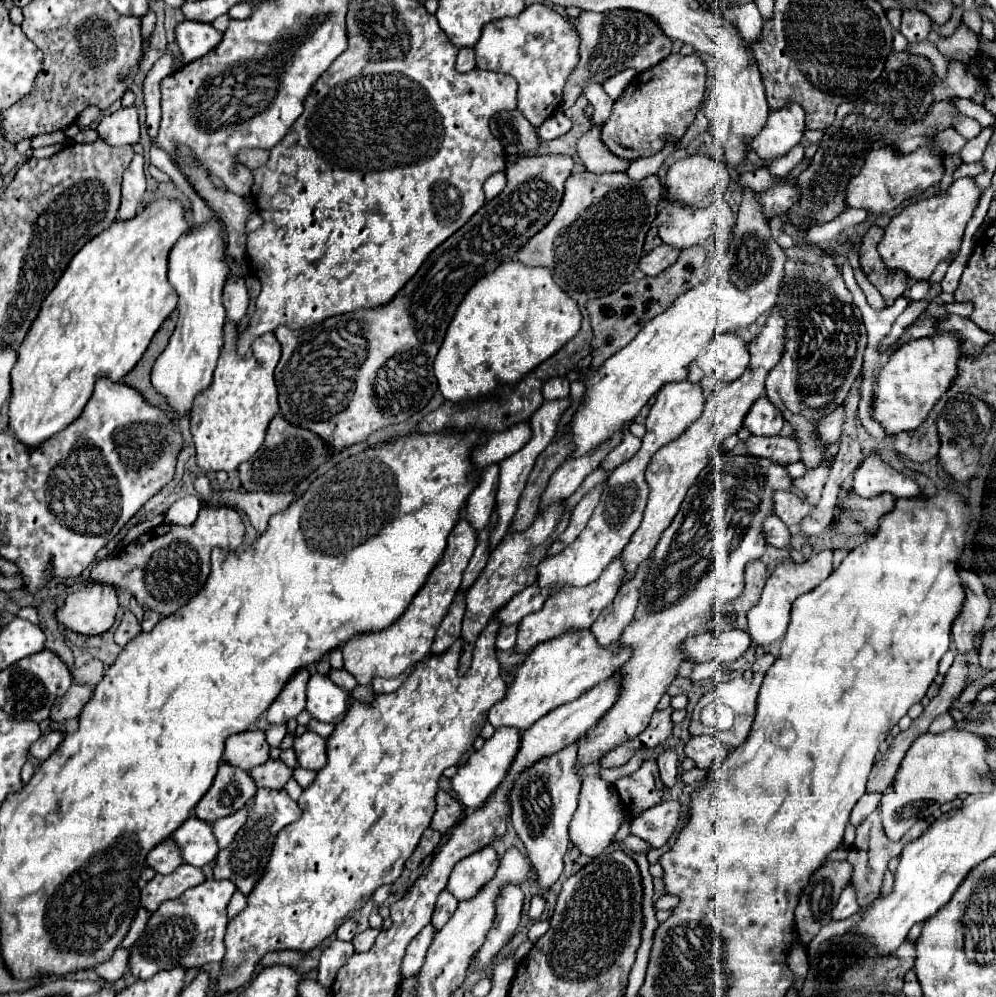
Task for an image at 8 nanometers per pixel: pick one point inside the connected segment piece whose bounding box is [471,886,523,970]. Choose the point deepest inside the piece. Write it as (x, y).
(509, 905)

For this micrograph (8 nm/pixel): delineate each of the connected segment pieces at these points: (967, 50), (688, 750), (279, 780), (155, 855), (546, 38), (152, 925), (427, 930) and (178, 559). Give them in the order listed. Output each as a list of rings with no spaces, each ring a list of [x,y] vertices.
[[[959,24],[959,28],[955,30],[953,36],[937,40],[937,48],[945,58],[959,60],[959,62],[967,64],[969,60],[973,60],[977,56],[979,42],[977,42],[975,32],[971,32],[965,24]]]
[[[693,736],[687,744],[685,744],[685,754],[695,760],[695,764],[699,768],[711,768],[711,764],[715,760],[725,760],[729,756],[729,750],[713,736]]]
[[[269,760],[257,768],[253,768],[249,774],[253,776],[255,784],[259,788],[271,788],[271,790],[281,790],[285,784],[293,778],[295,768],[287,766],[283,760]]]
[[[167,838],[165,842],[157,844],[151,852],[149,852],[149,866],[155,868],[161,874],[171,874],[173,870],[177,870],[177,866],[183,864],[181,858],[181,848],[173,838]]]
[[[531,4],[527,6],[519,16],[515,18],[503,18],[497,22],[489,22],[483,26],[483,34],[475,46],[477,56],[477,68],[491,70],[491,72],[503,72],[517,80],[519,92],[517,92],[517,110],[535,126],[539,128],[549,116],[555,114],[561,106],[563,86],[575,66],[579,64],[579,32],[575,28],[575,22],[569,18],[563,18],[553,8],[545,4]]]
[[[207,880],[195,888],[185,890],[179,898],[163,902],[149,918],[145,932],[131,948],[129,968],[135,978],[147,980],[161,970],[173,966],[193,968],[207,962],[221,962],[225,956],[225,908],[235,892],[235,884],[227,880]]]
[[[427,924],[419,934],[417,938],[413,938],[413,942],[407,946],[407,954],[403,958],[403,964],[401,964],[401,972],[403,972],[403,978],[411,976],[411,974],[417,974],[425,962],[425,956],[427,956],[427,950],[429,950],[429,944],[433,942],[437,930],[433,928],[433,924]]]
[[[203,506],[193,526],[181,528],[175,524],[161,524],[143,534],[137,542],[125,546],[115,558],[101,560],[91,568],[91,580],[103,580],[129,590],[139,606],[147,606],[161,616],[171,616],[205,586],[211,572],[211,550],[237,550],[243,540],[245,524],[237,510],[227,506]]]

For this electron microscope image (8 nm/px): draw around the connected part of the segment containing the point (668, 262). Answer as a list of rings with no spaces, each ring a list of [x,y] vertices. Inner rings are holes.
[[[661,244],[661,246],[657,246],[655,250],[651,250],[647,256],[641,258],[639,268],[641,268],[647,276],[655,276],[655,274],[667,270],[669,266],[673,266],[673,264],[677,262],[679,254],[681,254],[681,248]]]

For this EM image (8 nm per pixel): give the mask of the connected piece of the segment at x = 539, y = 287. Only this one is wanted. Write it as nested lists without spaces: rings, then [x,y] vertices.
[[[505,262],[489,278],[481,278],[457,308],[433,372],[445,400],[463,402],[489,396],[503,384],[517,384],[525,374],[565,346],[581,326],[577,302],[569,298],[545,268]]]

